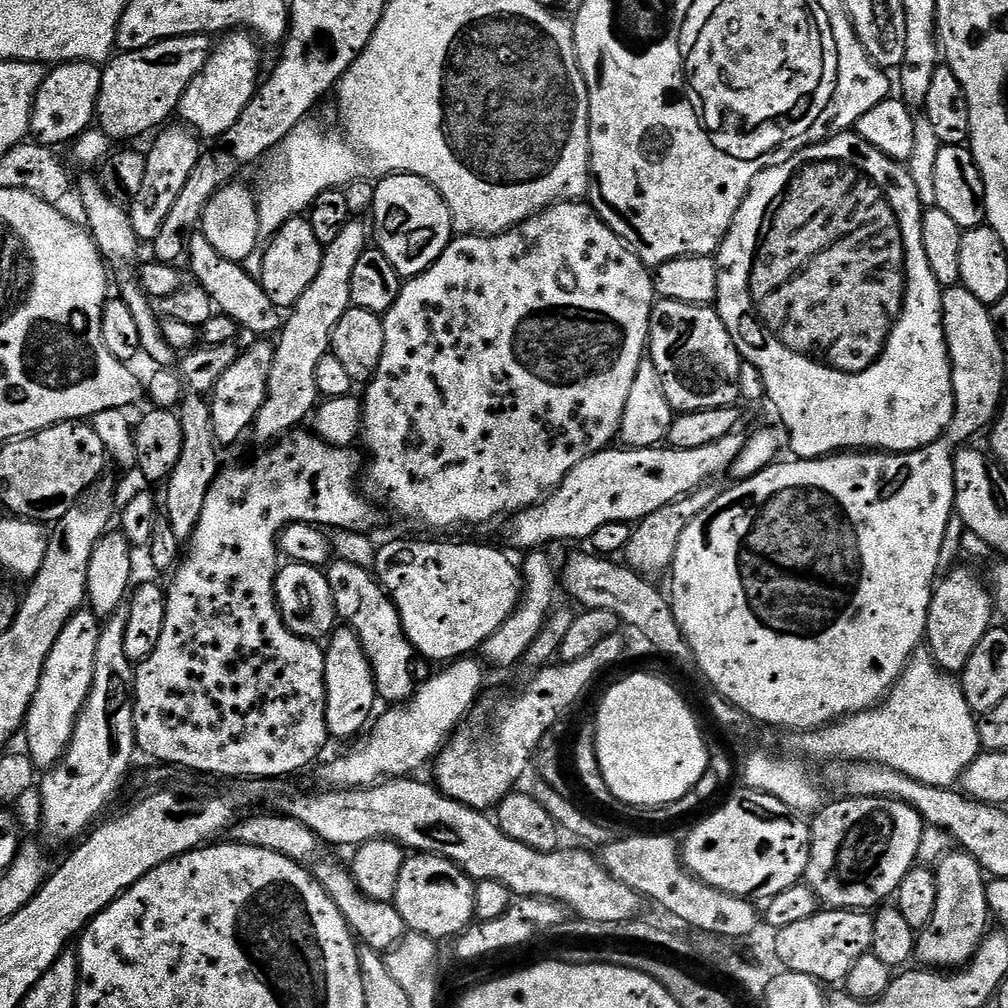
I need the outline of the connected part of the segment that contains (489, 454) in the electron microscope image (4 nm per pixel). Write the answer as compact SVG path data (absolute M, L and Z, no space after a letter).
M565 200L559 204L552 204L544 208L541 212L524 220L518 226L511 228L509 232L503 232L497 236L462 236L457 235L442 250L442 254L433 264L422 274L405 279L400 286L400 293L390 306L390 310L383 313L384 333L386 342L382 350L382 362L378 370L372 375L371 380L367 381L366 388L368 393L362 396L362 444L368 447L368 452L372 455L372 465L367 465L366 476L372 479L372 484L376 487L376 492L397 512L400 516L405 516L408 520L413 520L416 524L425 524L428 528L460 528L463 524L488 524L491 520L496 520L499 516L503 518L511 517L513 514L522 511L523 508L530 508L533 504L539 504L548 493L553 492L561 484L574 466L586 458L590 458L595 452L602 451L603 448L609 447L617 439L620 431L622 416L626 410L626 402L630 398L630 390L634 386L634 378L638 374L638 366L646 359L646 349L648 347L648 331L650 330L650 318L652 317L652 305L657 299L656 285L654 283L653 273L647 264L643 264L637 257L636 253L628 247L628 243L606 222L601 216L592 209L591 203L577 202L575 200Z

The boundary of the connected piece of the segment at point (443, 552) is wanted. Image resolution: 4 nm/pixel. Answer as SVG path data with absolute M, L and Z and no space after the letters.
M392 540L389 544L384 544L377 550L374 575L380 581L384 591L388 593L389 598L394 602L404 627L404 633L408 636L408 641L414 645L417 653L425 661L444 660L443 662L455 662L475 653L480 645L486 642L486 638L490 638L490 634L494 634L494 630L498 630L498 626L502 626L502 622L506 622L506 618L510 618L513 612L516 611L522 595L522 572L517 565L515 568L508 561L507 554L509 555L509 553L504 552L499 552L496 548L487 548L484 544L439 544L436 540Z

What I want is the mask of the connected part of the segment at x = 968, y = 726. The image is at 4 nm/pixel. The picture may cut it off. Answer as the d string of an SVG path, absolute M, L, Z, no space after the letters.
M920 650L913 655L904 672L896 679L896 684L887 696L866 712L856 712L846 716L827 728L818 728L803 733L799 737L800 748L812 760L828 760L827 762L847 762L849 764L881 764L890 766L890 770L898 770L918 782L926 782L926 786L952 788L961 783L964 772L980 755L982 749L978 738L978 716L966 702L960 681L937 666L927 651Z

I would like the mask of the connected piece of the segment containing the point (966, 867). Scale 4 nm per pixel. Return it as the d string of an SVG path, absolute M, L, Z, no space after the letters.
M963 850L949 851L935 865L934 871L938 902L934 906L934 918L919 929L915 959L933 970L955 970L971 960L990 928L986 873L979 862Z

